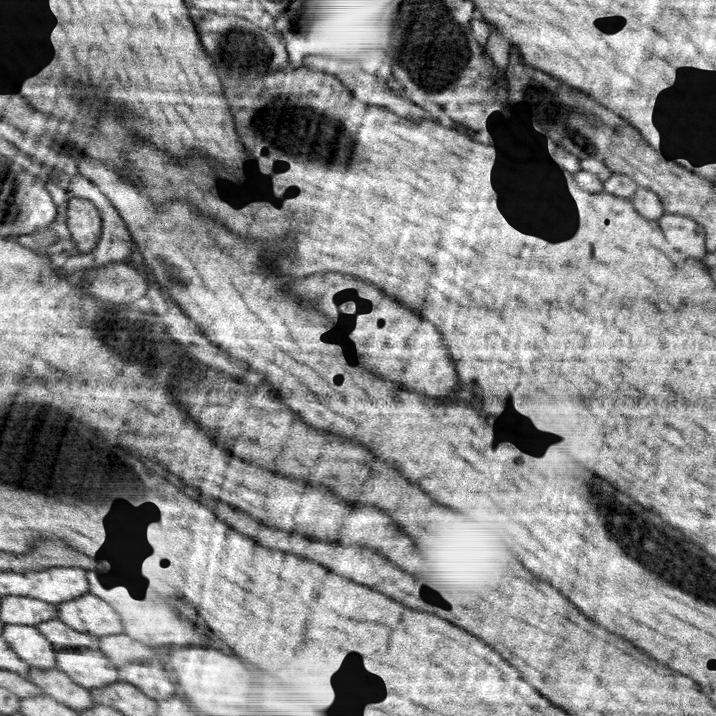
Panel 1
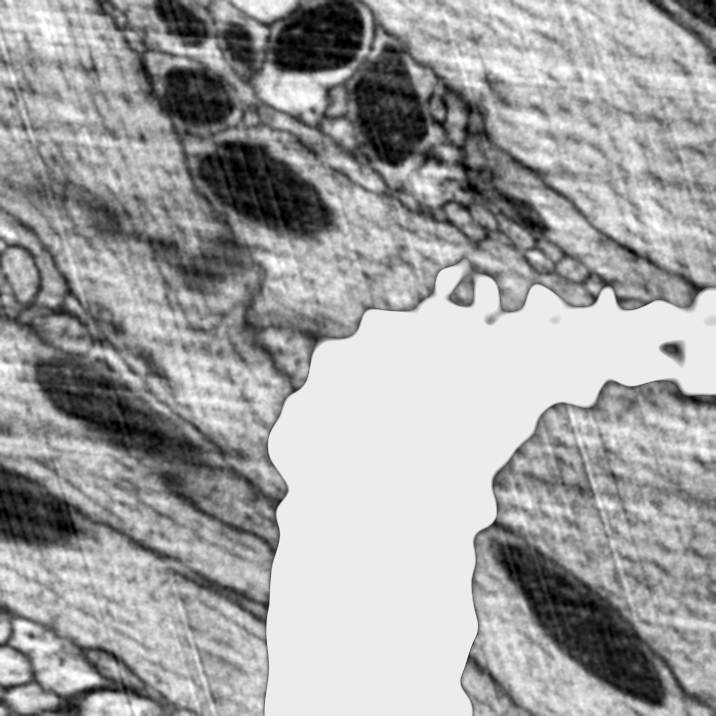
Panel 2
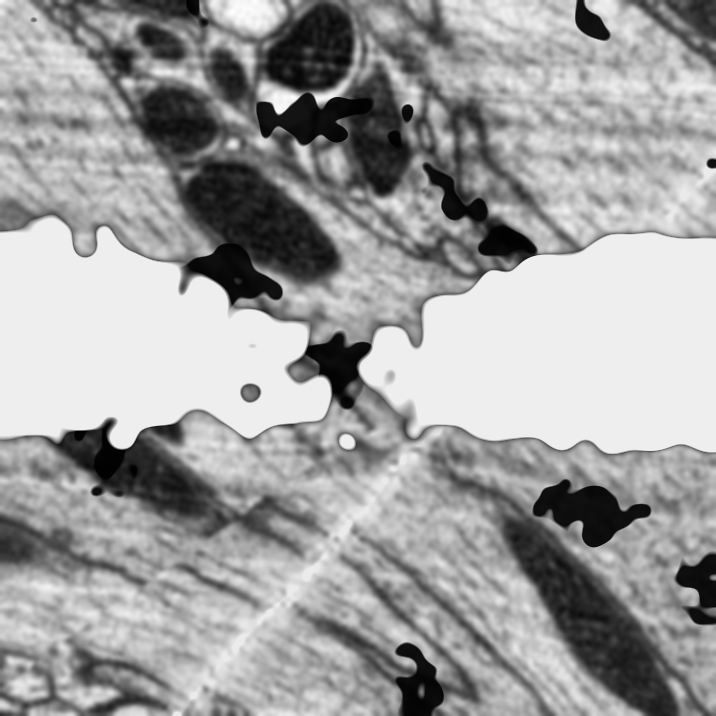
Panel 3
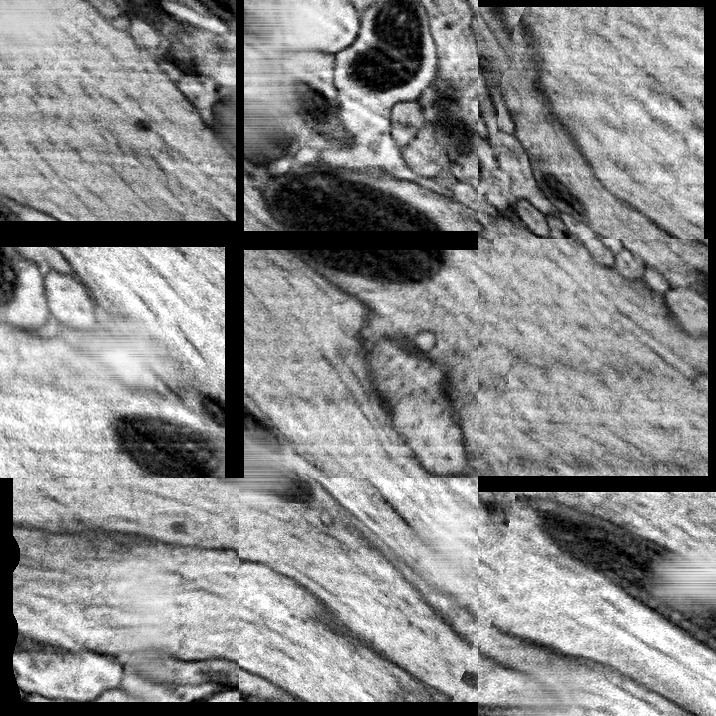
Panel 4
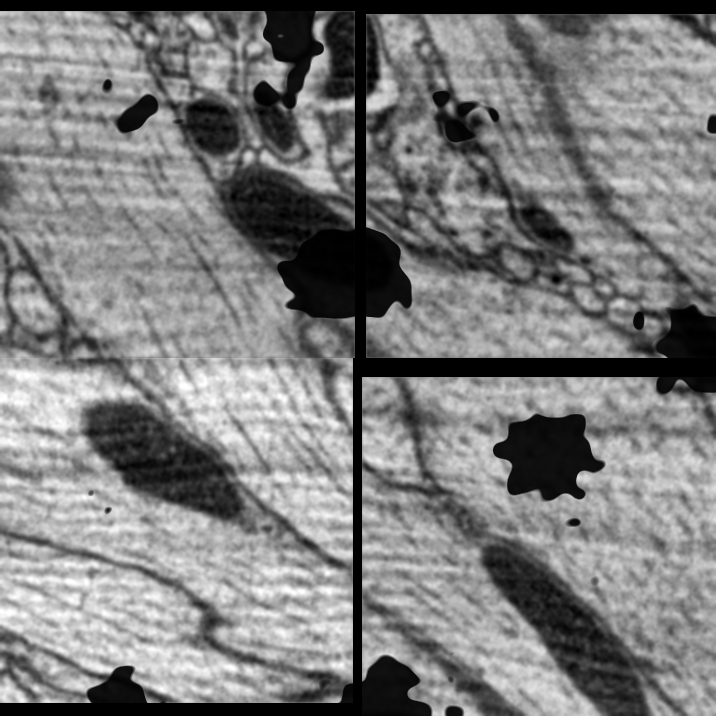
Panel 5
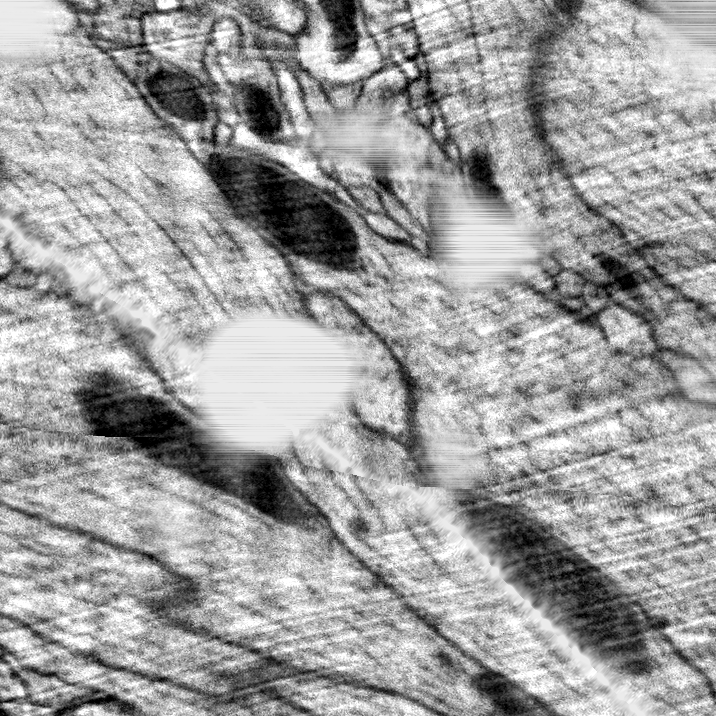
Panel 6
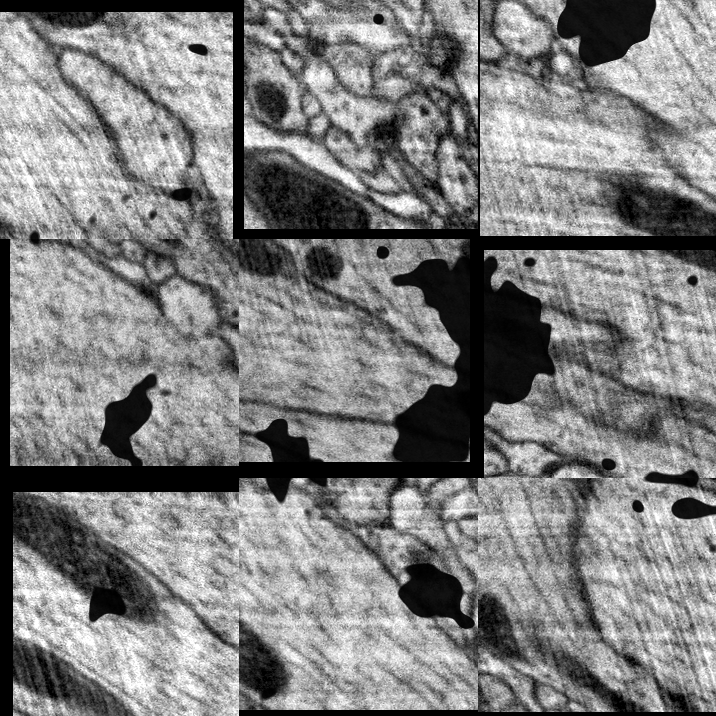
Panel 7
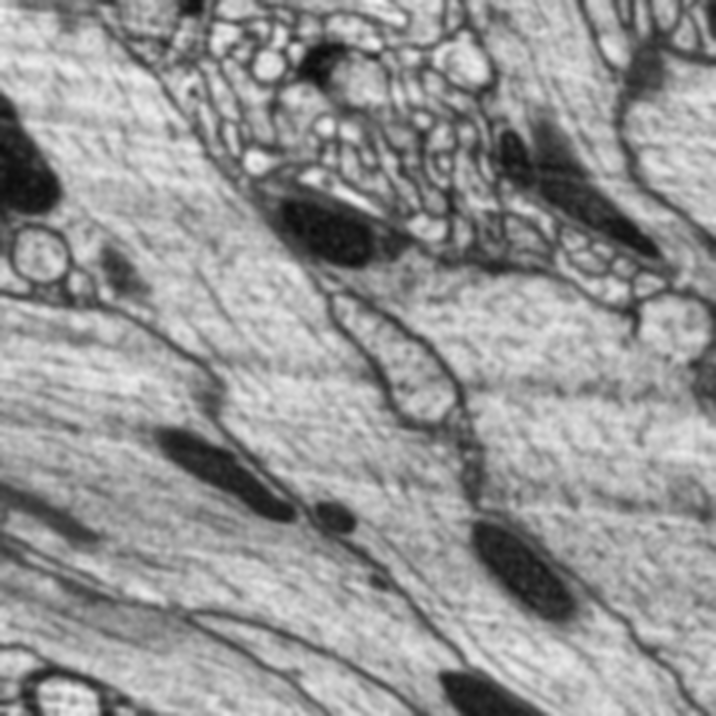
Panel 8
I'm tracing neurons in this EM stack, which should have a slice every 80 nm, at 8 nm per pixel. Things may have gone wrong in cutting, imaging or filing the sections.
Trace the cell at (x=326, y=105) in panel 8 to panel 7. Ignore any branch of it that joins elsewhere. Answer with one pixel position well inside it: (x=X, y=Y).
(x=275, y=94)

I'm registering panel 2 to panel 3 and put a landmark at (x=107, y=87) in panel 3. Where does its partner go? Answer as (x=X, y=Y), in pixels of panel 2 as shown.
(x=128, y=60)

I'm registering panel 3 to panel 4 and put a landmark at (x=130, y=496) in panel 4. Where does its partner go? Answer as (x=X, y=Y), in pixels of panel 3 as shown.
(x=19, y=495)

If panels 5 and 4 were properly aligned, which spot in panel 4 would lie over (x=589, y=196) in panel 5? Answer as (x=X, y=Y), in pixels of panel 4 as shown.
(x=590, y=159)

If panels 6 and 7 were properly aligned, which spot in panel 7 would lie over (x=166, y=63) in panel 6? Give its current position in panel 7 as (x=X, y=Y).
(x=412, y=534)

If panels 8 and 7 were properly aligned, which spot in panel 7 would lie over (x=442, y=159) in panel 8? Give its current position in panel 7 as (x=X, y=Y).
(x=426, y=143)

